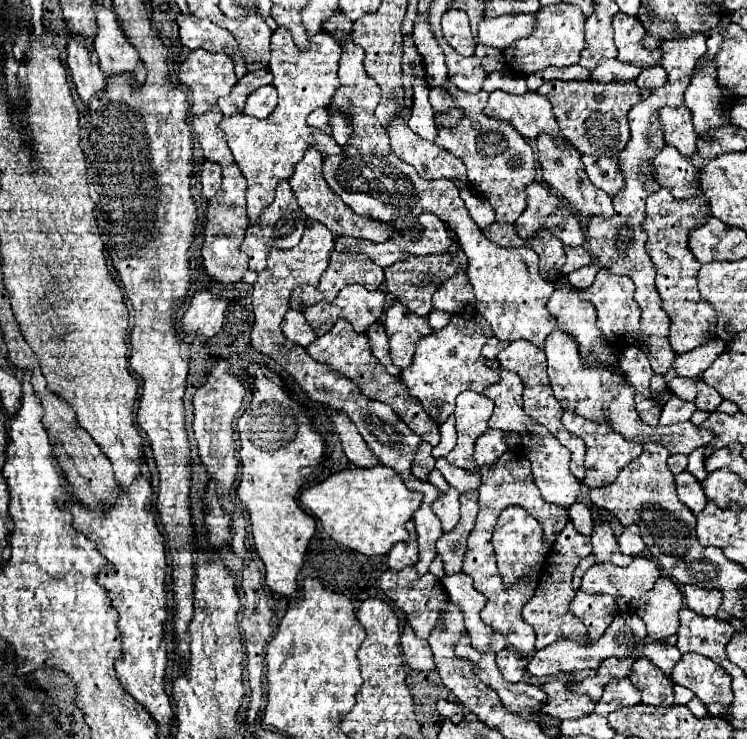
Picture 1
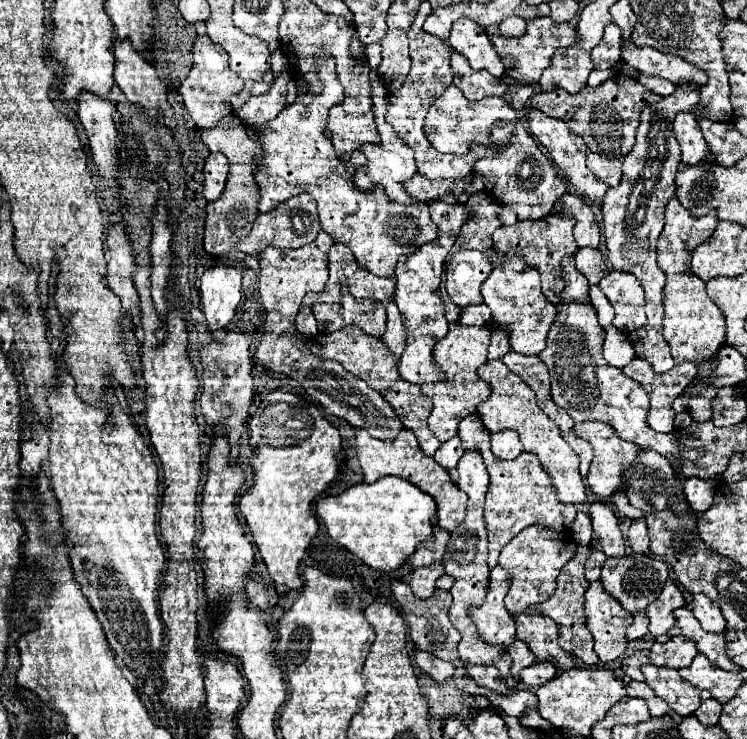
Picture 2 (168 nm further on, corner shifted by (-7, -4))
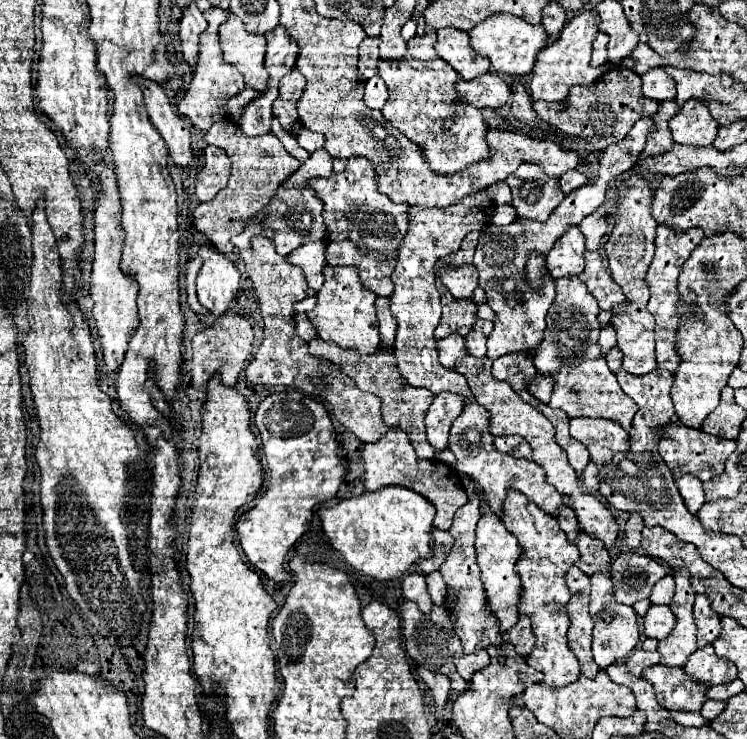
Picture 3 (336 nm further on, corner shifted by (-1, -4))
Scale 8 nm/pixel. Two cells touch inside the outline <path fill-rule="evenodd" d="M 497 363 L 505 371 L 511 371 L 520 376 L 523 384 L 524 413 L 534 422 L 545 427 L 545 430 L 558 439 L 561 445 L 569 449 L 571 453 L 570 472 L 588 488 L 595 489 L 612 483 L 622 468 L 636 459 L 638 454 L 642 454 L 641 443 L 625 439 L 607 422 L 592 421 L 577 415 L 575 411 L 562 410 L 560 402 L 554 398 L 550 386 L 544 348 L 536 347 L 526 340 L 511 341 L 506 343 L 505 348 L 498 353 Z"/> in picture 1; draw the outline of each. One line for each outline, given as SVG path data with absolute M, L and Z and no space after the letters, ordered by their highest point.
M517 340L506 343L505 348L500 350L497 356L497 363L505 371L517 373L523 384L523 408L524 413L533 419L534 422L545 427L547 432L550 432L555 439L564 447L567 447L571 453L571 461L569 463L570 472L577 477L580 482L583 482L585 477L585 452L586 446L574 435L567 431L562 424L563 410L558 399L554 398L552 387L550 386L549 377L547 374L547 357L544 348L536 347L533 343L526 340Z
M563 410L561 420L567 431L577 435L585 443L585 477L583 484L587 485L588 488L590 487L590 489L604 487L612 483L622 468L636 459L638 454L642 454L643 447L641 443L625 439L621 433L613 430L607 422L600 423L585 419L585 417L577 415L575 411L569 410Z

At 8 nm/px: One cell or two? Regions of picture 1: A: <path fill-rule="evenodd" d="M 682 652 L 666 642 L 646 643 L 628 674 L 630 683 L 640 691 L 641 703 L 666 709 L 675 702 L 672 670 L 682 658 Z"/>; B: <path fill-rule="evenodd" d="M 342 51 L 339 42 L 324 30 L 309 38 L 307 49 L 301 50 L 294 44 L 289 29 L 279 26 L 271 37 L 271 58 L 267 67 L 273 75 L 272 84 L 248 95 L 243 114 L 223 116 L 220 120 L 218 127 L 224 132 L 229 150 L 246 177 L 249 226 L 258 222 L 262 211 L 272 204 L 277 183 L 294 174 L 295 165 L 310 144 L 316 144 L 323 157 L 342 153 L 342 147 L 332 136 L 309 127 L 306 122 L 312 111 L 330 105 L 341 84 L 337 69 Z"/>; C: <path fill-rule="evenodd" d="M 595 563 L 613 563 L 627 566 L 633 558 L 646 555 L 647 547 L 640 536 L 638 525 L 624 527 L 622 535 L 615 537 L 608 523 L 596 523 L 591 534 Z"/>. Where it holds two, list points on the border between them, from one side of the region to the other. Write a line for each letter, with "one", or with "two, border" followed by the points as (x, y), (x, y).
A: two, border (641, 654), (656, 666), (671, 680)
B: two, border (270, 84), (276, 89), (276, 103), (273, 110), (263, 118), (243, 114)
C: two, border (617, 539), (618, 549), (623, 554), (633, 557)

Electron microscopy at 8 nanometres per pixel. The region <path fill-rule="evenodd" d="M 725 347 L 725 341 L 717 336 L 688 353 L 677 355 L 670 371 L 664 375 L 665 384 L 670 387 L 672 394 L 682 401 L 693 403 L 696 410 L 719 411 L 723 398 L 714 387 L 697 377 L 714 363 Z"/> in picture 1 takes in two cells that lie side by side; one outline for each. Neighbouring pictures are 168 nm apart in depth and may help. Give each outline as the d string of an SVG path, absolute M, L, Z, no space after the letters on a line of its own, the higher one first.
M717 336L696 347L696 349L688 351L688 353L677 355L670 371L667 371L664 375L665 384L668 385L670 380L677 376L691 378L701 376L702 372L706 371L716 358L723 353L725 347L725 341Z
M673 377L668 386L673 395L677 395L682 401L696 405L696 410L713 412L719 411L721 407L723 398L718 391L698 378Z

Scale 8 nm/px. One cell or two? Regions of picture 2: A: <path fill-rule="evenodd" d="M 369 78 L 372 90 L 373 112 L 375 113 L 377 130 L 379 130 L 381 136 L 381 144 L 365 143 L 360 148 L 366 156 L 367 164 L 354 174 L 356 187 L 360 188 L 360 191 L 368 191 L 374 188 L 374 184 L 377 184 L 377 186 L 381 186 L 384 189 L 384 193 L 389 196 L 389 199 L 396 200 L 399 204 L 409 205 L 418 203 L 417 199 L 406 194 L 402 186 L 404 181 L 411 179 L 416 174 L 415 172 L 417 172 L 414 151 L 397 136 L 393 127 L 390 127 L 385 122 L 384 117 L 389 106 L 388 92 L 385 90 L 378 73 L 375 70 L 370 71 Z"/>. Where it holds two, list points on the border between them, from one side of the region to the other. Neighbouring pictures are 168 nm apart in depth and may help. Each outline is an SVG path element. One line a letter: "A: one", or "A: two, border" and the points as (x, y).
A: one

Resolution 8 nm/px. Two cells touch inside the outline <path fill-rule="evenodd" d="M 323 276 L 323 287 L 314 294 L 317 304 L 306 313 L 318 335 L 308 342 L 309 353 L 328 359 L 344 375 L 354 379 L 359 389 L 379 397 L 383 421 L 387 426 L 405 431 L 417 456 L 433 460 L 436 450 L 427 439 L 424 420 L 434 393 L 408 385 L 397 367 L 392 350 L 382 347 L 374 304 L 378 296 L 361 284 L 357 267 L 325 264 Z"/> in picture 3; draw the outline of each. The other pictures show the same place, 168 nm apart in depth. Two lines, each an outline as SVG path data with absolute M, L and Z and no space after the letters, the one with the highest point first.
M325 264L323 276L323 287L314 294L317 304L314 309L306 313L307 318L317 330L317 335L339 347L351 348L351 350L357 350L363 354L378 351L382 347L374 304L378 296L361 284L357 267Z
M319 336L314 337L311 342L308 342L308 350L311 355L328 359L328 361L339 367L339 370L343 371L344 375L349 375L351 379L355 380L359 389L379 397L382 403L383 421L387 426L405 431L411 446L421 459L433 460L435 458L436 450L427 439L424 423L425 414L429 410L429 406L431 406L434 393L431 393L428 389L408 385L397 367L392 350L380 347L375 353L363 354L357 350L351 350L351 348L339 347L339 345L325 341Z

